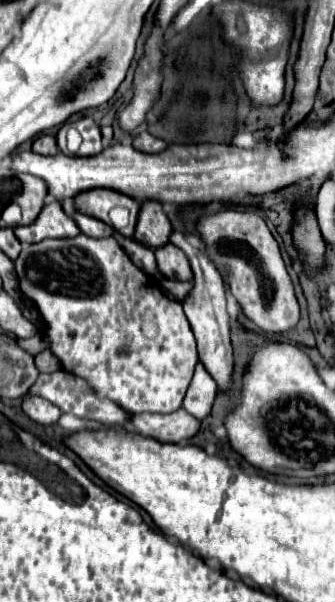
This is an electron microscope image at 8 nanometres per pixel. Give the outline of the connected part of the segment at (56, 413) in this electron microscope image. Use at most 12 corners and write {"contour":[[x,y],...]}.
{"contour":[[24,397],[22,409],[40,425],[54,425],[62,411],[42,397]]}

